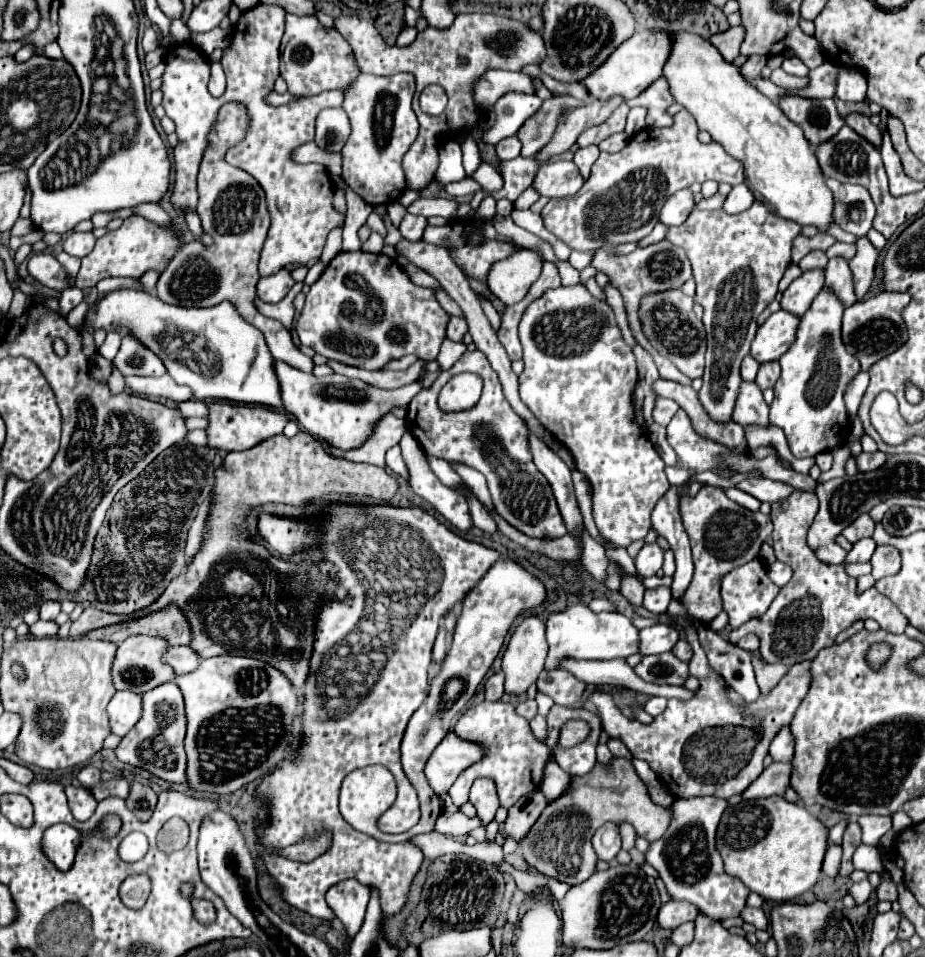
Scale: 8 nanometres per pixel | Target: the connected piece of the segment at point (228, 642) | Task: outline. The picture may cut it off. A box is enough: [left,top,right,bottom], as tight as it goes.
[147,432,399,696]

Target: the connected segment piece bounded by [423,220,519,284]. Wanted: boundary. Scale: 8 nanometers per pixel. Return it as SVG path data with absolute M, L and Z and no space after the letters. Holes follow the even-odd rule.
M451 220L445 226L427 226L425 232L423 232L423 240L429 242L429 244L435 244L435 246L445 246L445 250L451 252L453 262L457 262L457 266L461 266L461 270L465 270L467 276L471 276L475 280L481 280L483 284L487 284L487 274L489 274L493 262L505 260L505 258L513 256L519 250L517 244L487 238L485 232L481 228L477 228L475 220ZM475 234L481 236L479 244L473 242Z

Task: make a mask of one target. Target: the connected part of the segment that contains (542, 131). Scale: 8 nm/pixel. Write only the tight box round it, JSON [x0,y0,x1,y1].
[517,96,583,158]

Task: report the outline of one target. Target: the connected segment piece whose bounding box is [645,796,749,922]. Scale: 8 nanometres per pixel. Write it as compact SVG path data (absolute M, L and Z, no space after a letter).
M715 796L677 798L673 802L673 820L669 830L663 838L651 842L649 850L645 852L645 862L659 872L671 900L687 900L697 906L699 912L719 922L739 916L749 896L749 888L745 888L739 878L725 874L721 856L717 854L715 832L725 808L727 802Z

